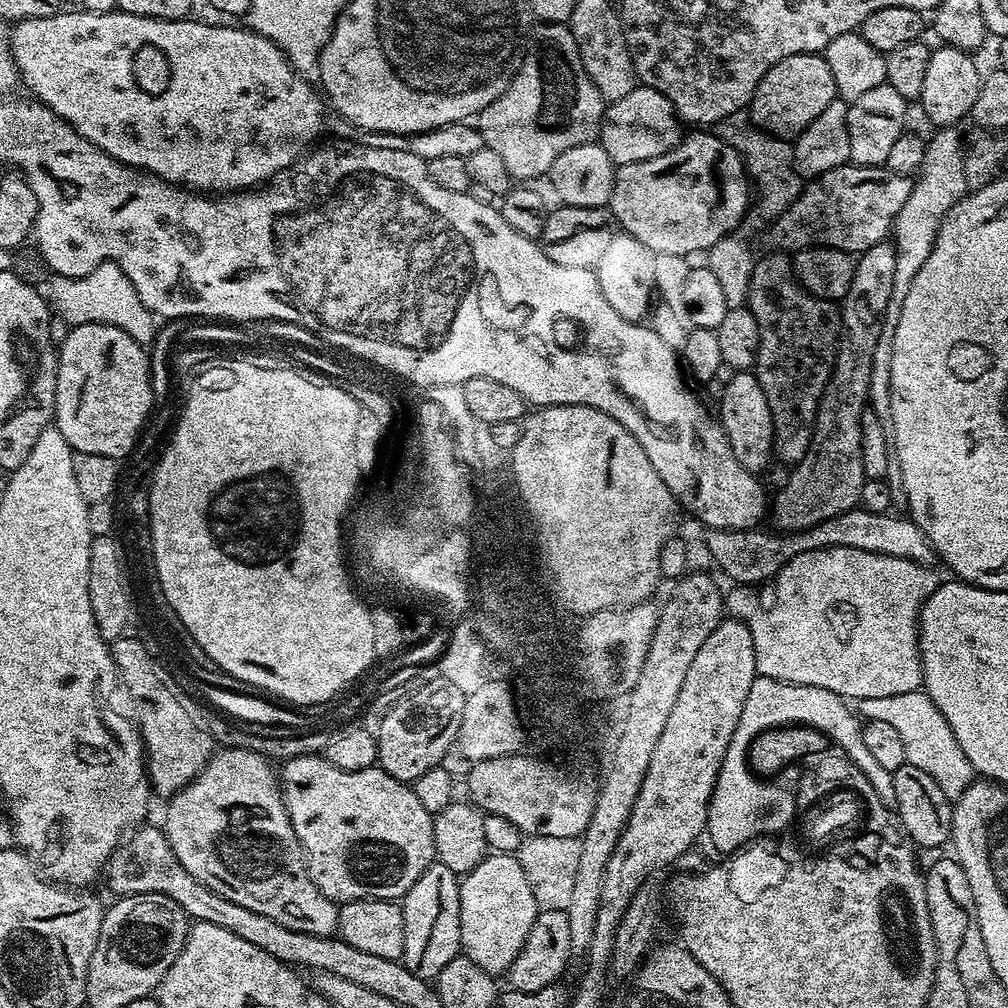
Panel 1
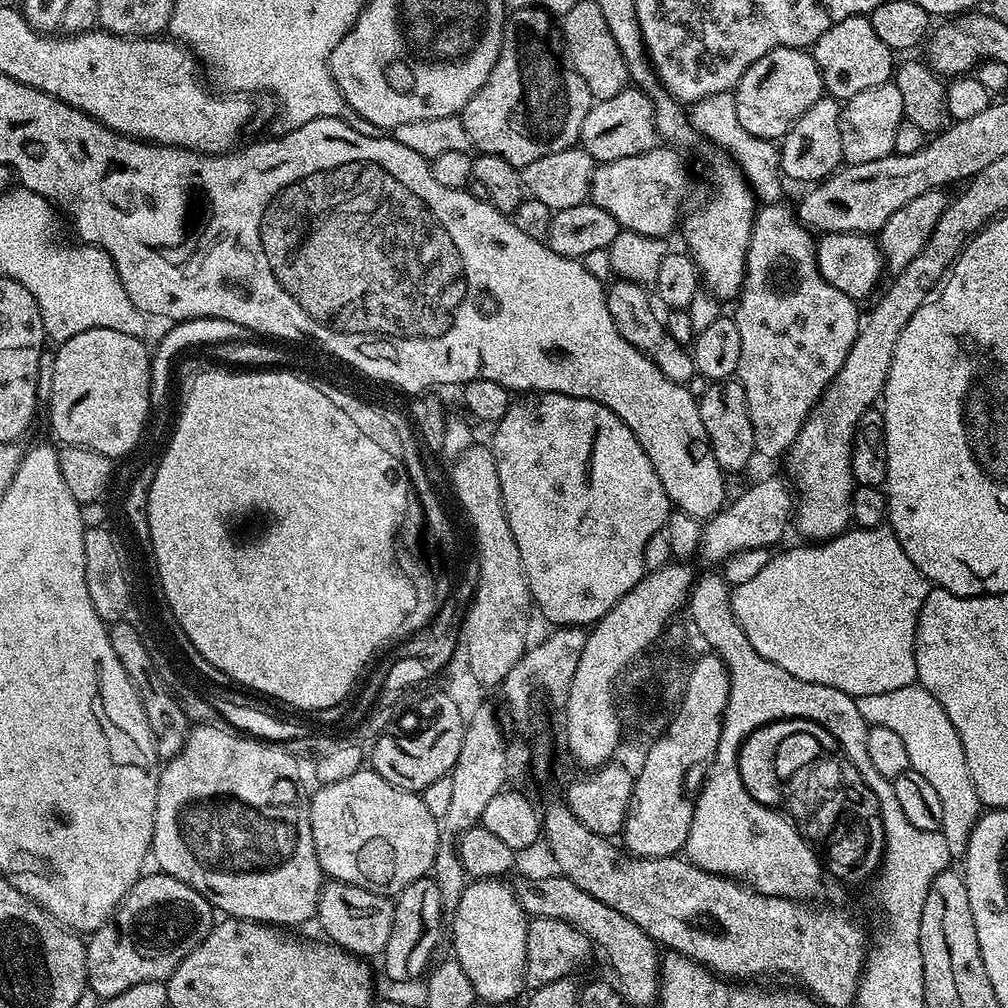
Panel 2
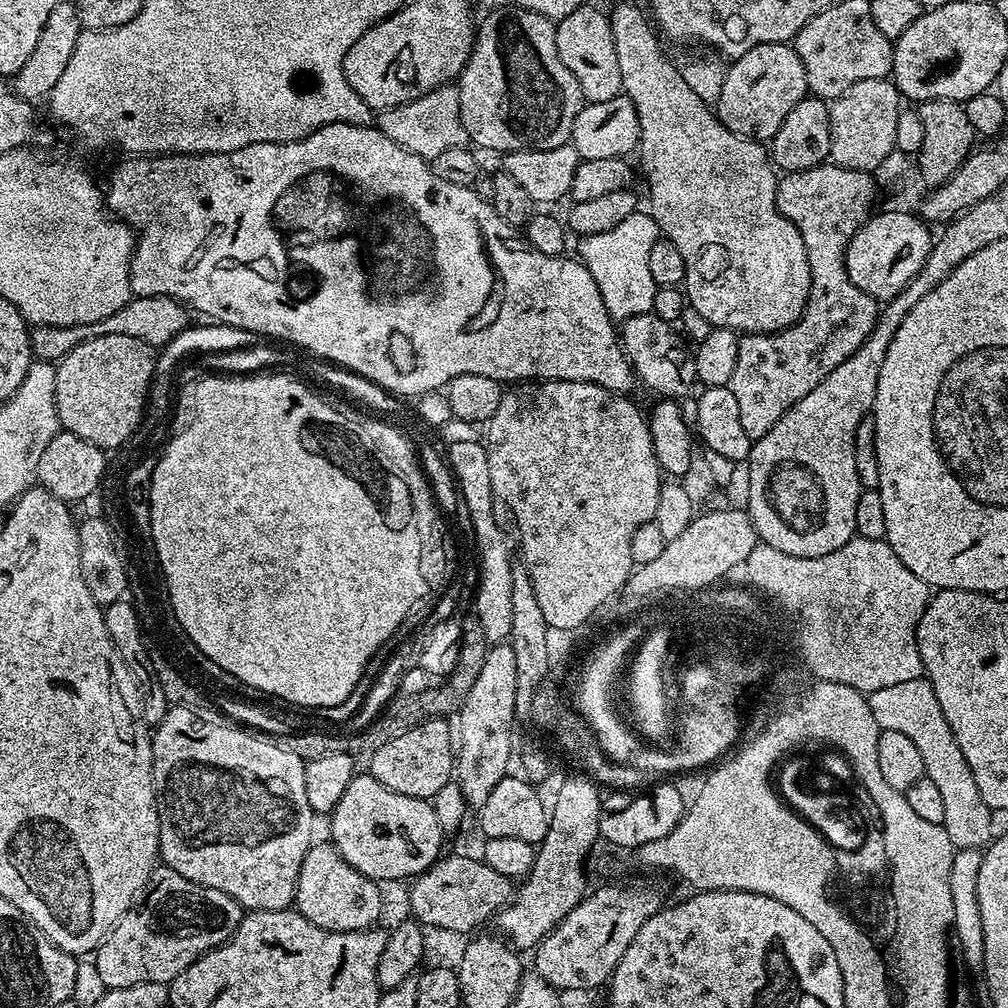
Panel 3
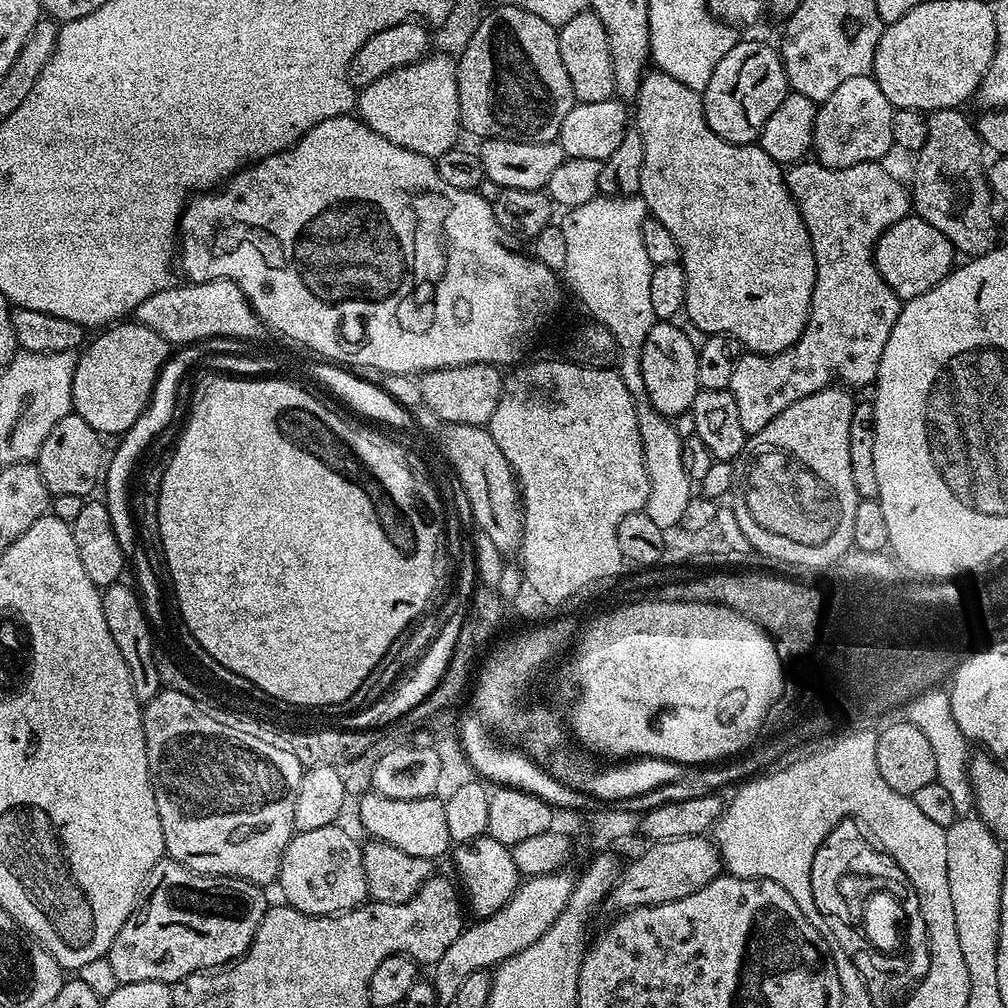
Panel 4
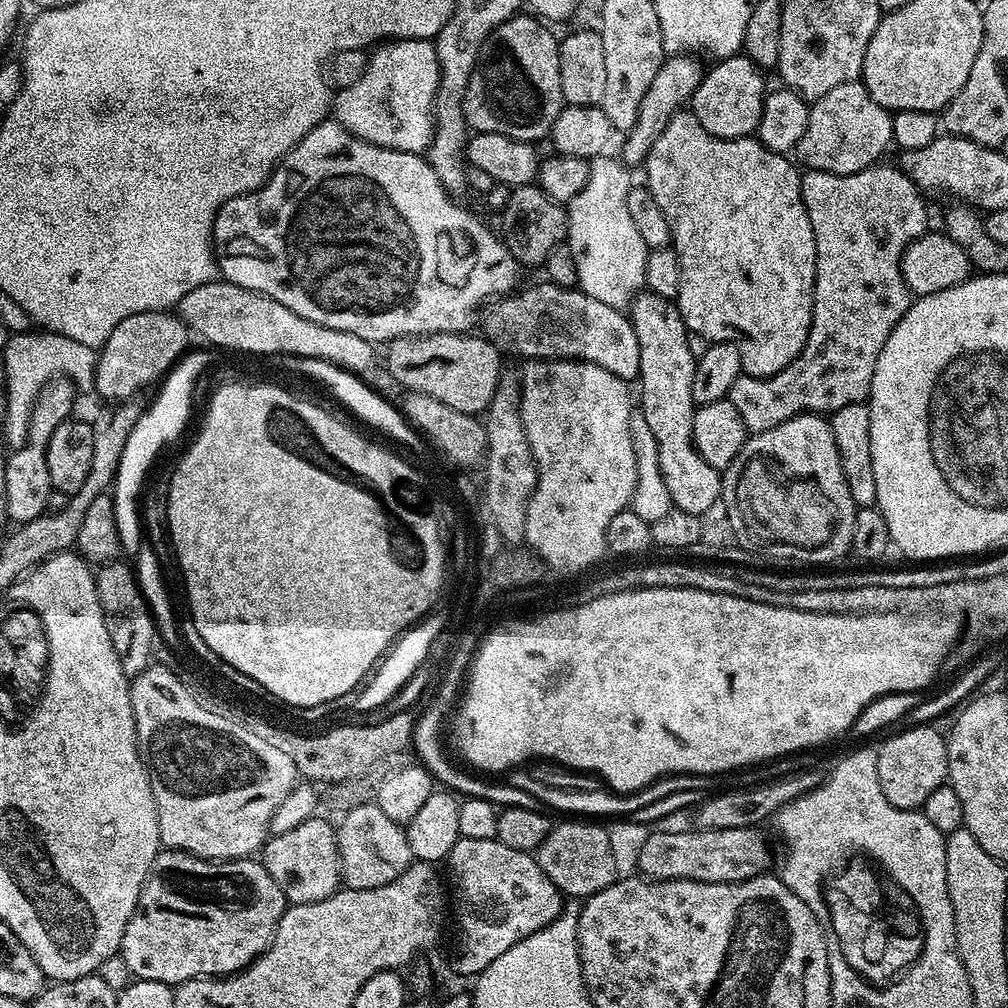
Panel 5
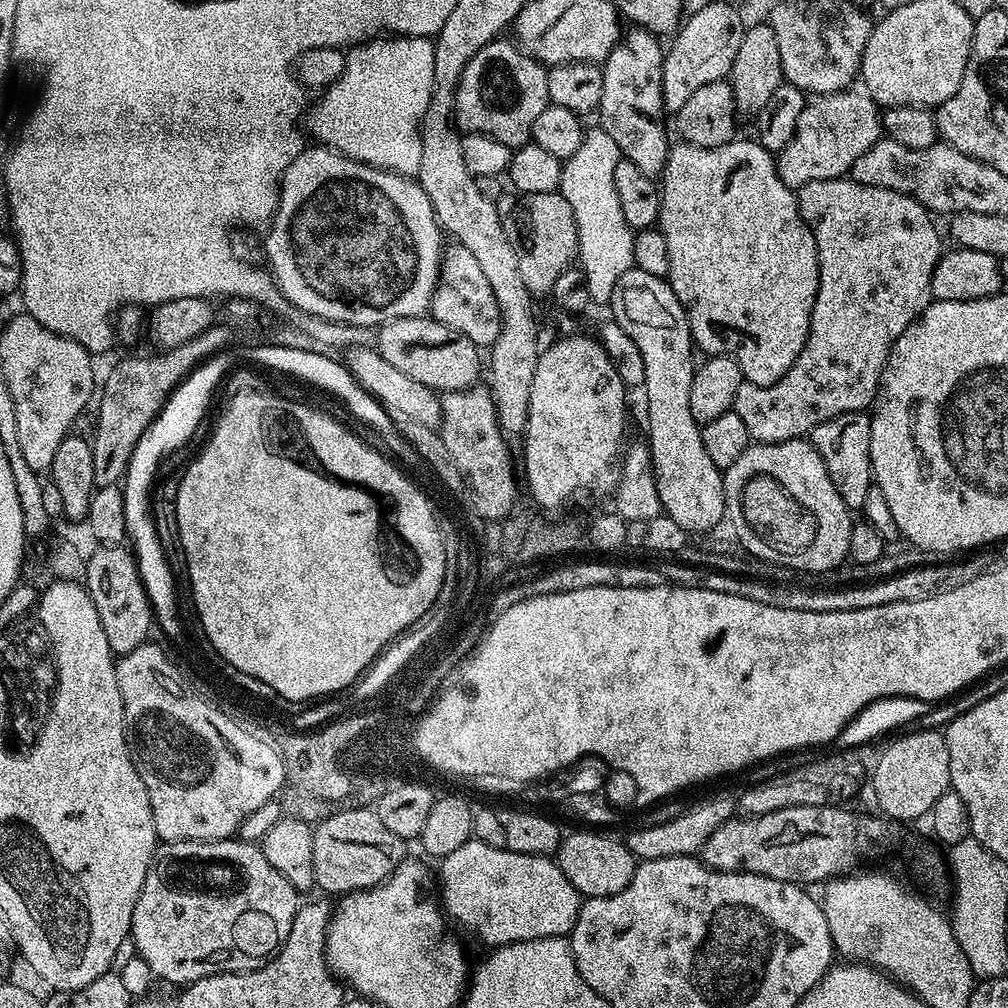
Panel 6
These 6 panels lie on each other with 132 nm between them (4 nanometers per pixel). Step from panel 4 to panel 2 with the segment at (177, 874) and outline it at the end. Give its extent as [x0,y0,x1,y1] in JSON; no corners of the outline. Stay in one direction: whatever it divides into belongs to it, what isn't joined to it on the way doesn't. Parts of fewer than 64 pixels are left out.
[87,870,214,998]

